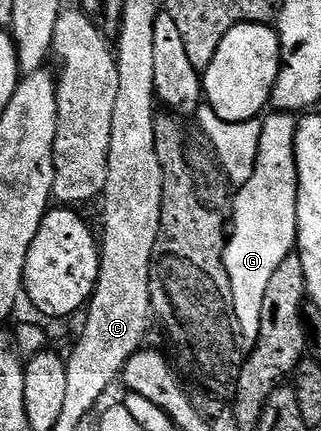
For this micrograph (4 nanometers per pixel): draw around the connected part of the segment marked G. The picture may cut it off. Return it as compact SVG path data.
M270 113L261 121L263 130L253 175L249 175L249 183L238 186L233 197L233 224L224 253L226 271L233 287L236 324L242 340L251 345L260 334L262 300L265 299L266 288L283 258L287 258L296 248L299 235L299 176L295 162L295 136L299 123L287 113Z

